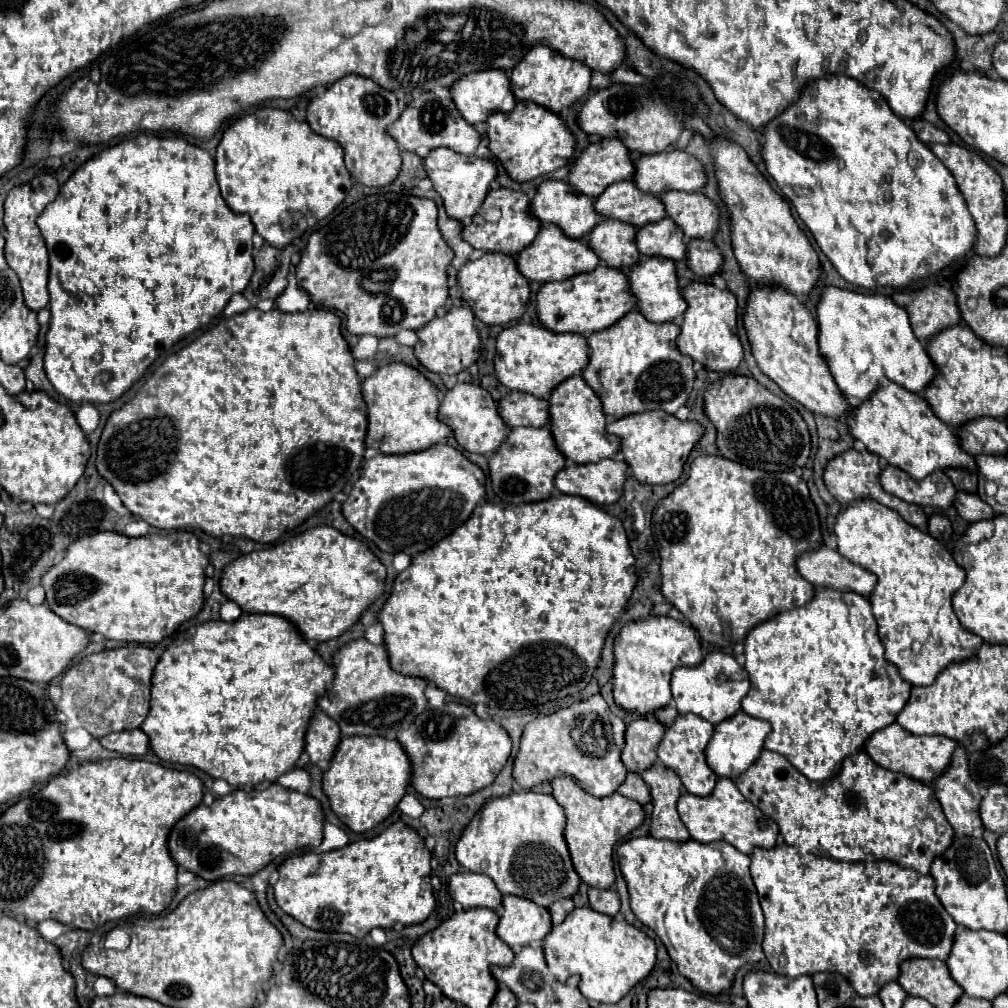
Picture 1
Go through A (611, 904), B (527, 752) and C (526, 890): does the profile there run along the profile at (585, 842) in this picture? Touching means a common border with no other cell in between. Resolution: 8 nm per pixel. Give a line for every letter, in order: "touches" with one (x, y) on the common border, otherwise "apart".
A: touches (601, 888)
B: touches (581, 786)
C: touches (565, 839)

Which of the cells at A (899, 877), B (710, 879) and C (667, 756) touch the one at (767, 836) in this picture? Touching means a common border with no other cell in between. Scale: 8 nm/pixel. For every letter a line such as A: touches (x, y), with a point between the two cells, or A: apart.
A: touches (762, 847)
B: touches (724, 842)
C: touches (702, 795)

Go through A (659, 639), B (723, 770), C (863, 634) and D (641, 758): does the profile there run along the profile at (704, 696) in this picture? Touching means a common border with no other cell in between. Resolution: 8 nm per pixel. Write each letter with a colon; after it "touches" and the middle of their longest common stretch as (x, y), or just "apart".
A: touches (680, 667)
B: touches (727, 718)
C: touches (749, 683)
D: apart

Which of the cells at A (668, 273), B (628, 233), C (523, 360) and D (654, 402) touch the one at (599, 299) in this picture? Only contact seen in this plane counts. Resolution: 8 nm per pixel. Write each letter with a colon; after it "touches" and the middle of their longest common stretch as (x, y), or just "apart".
A: touches (630, 291)
B: touches (611, 267)
C: touches (561, 333)
D: touches (611, 324)

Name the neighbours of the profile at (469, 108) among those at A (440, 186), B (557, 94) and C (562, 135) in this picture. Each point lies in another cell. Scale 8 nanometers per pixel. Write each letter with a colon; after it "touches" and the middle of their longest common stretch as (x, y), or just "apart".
A: apart
B: touches (511, 88)
C: touches (501, 111)

